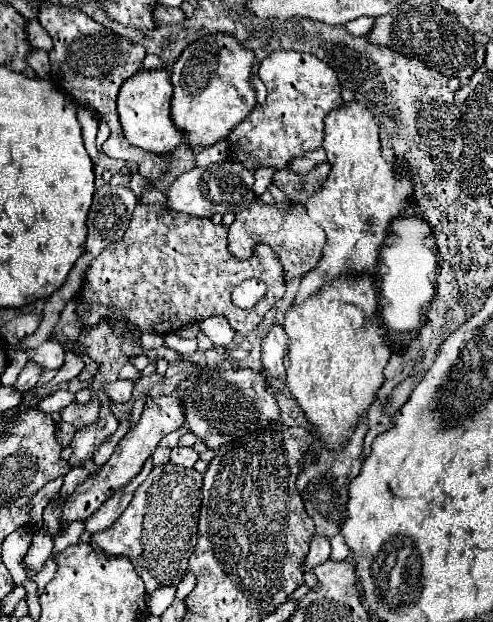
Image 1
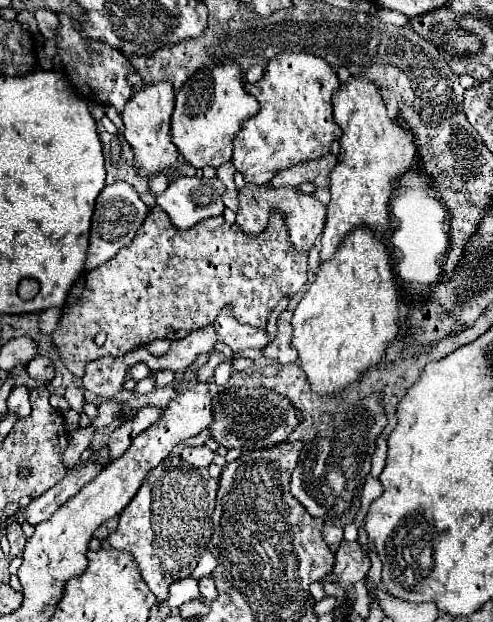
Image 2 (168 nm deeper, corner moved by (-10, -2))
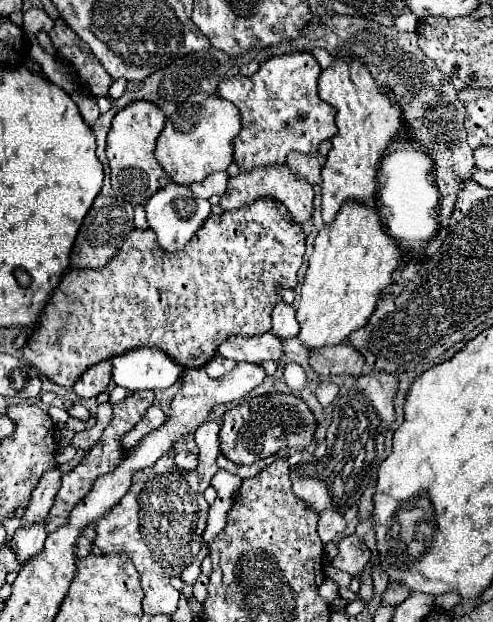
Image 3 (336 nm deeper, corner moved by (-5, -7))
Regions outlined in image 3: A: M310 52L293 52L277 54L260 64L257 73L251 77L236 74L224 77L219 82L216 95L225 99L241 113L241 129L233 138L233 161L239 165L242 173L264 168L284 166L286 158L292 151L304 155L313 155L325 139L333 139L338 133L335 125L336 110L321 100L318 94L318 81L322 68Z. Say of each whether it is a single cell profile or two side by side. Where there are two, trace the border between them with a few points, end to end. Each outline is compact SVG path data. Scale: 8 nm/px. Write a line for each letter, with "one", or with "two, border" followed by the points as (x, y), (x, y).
A: one

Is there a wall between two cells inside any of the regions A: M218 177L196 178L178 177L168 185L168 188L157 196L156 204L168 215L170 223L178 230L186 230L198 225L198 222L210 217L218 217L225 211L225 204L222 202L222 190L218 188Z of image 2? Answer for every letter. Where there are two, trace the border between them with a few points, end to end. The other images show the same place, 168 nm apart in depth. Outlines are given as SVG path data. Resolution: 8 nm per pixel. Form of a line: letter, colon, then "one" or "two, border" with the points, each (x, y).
A: one

